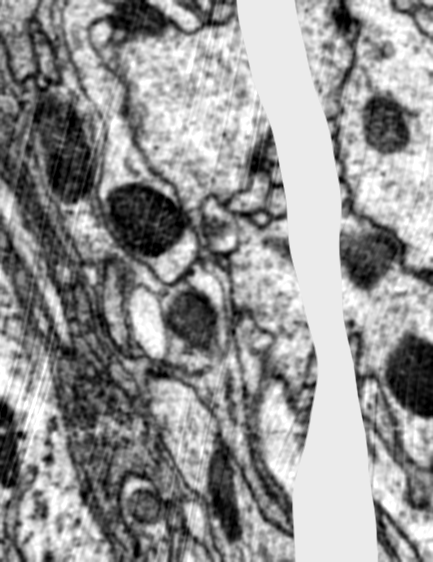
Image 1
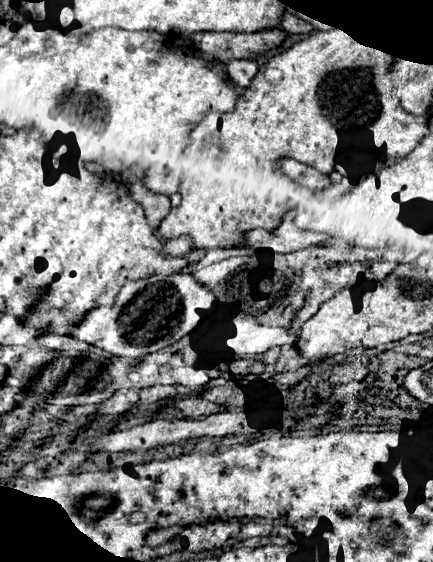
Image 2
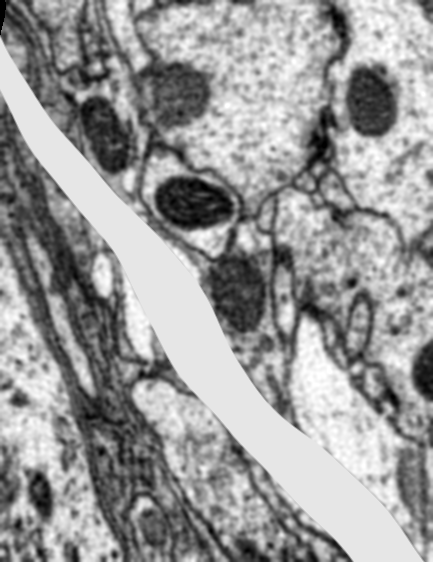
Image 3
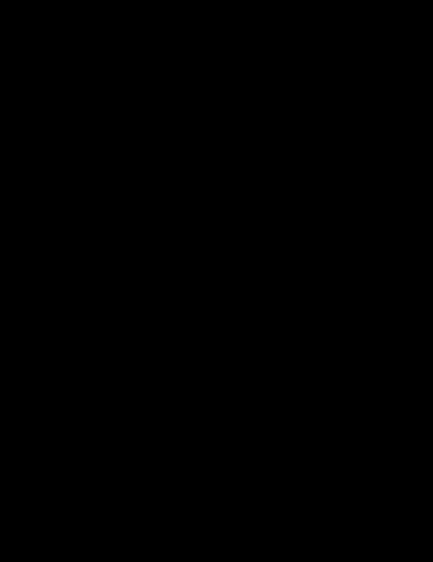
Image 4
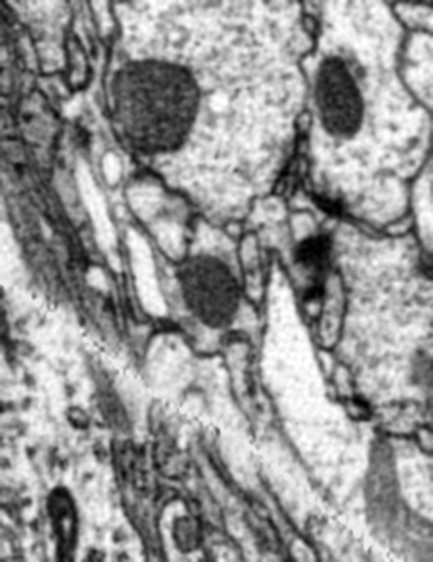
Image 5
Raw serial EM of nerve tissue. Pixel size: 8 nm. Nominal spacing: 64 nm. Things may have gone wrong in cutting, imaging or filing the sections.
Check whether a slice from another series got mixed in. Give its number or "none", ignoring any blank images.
none

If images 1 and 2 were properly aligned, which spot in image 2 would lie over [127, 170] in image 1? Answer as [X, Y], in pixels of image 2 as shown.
[100, 322]

